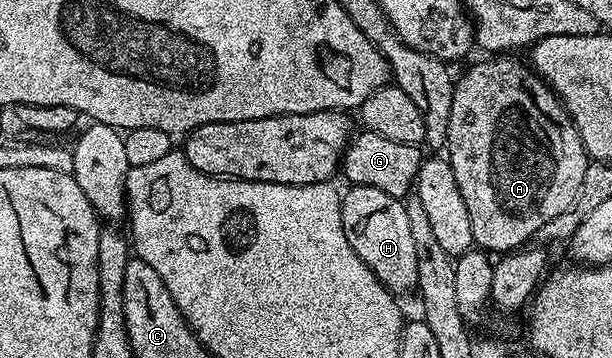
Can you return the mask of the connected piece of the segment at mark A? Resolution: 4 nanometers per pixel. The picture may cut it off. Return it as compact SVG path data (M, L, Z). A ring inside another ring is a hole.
M493 55L489 61L481 61L473 65L462 77L456 78L451 99L451 123L447 123L447 160L451 163L451 171L455 171L455 183L459 183L459 195L463 195L463 203L467 203L467 211L471 215L471 231L474 242L480 248L493 255L504 255L510 251L516 251L526 243L536 238L539 227L543 223L551 223L555 215L563 215L571 203L579 195L579 187L583 187L583 175L587 175L587 167L591 164L591 158L585 149L583 139L579 135L573 118L569 116L560 97L549 85L545 83L524 61L516 61L513 55Z

